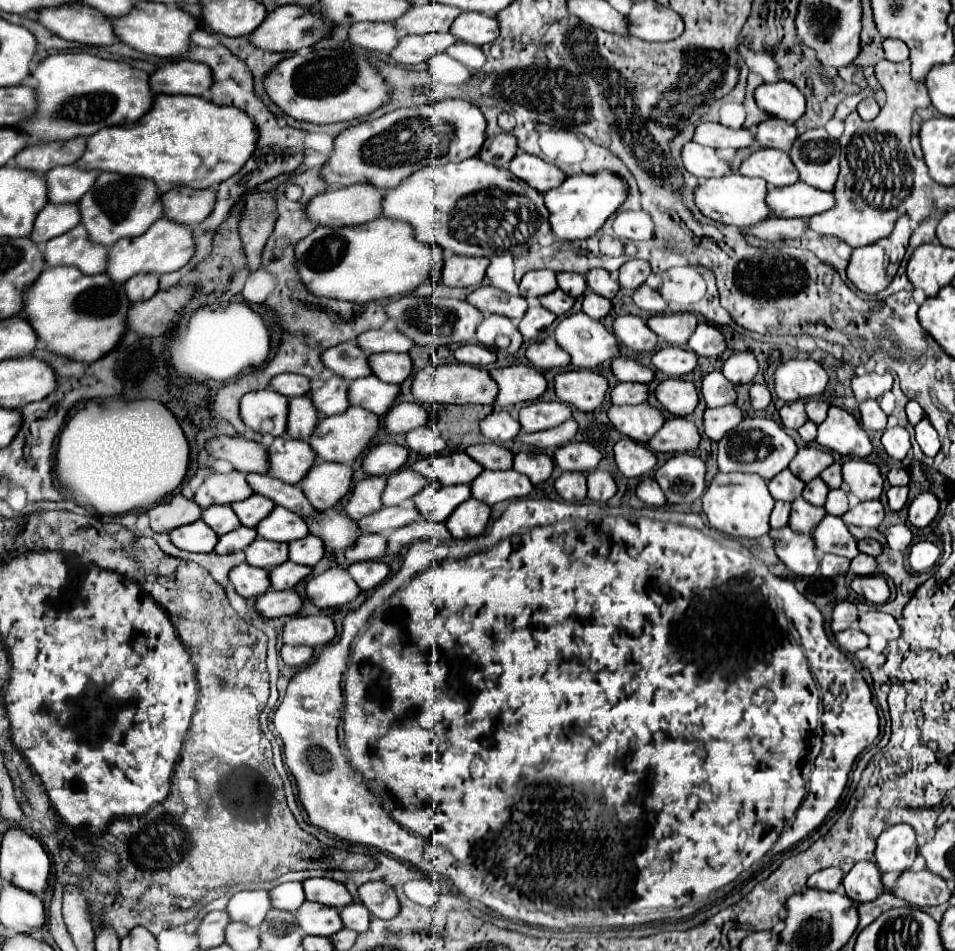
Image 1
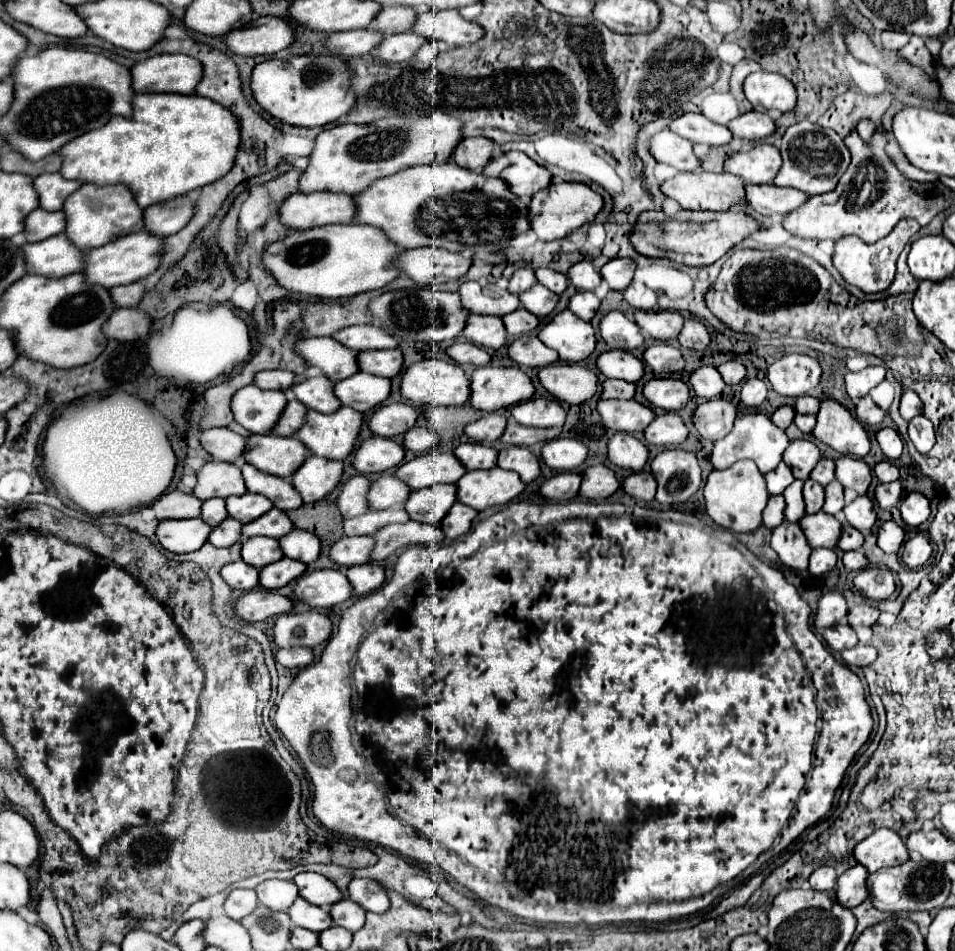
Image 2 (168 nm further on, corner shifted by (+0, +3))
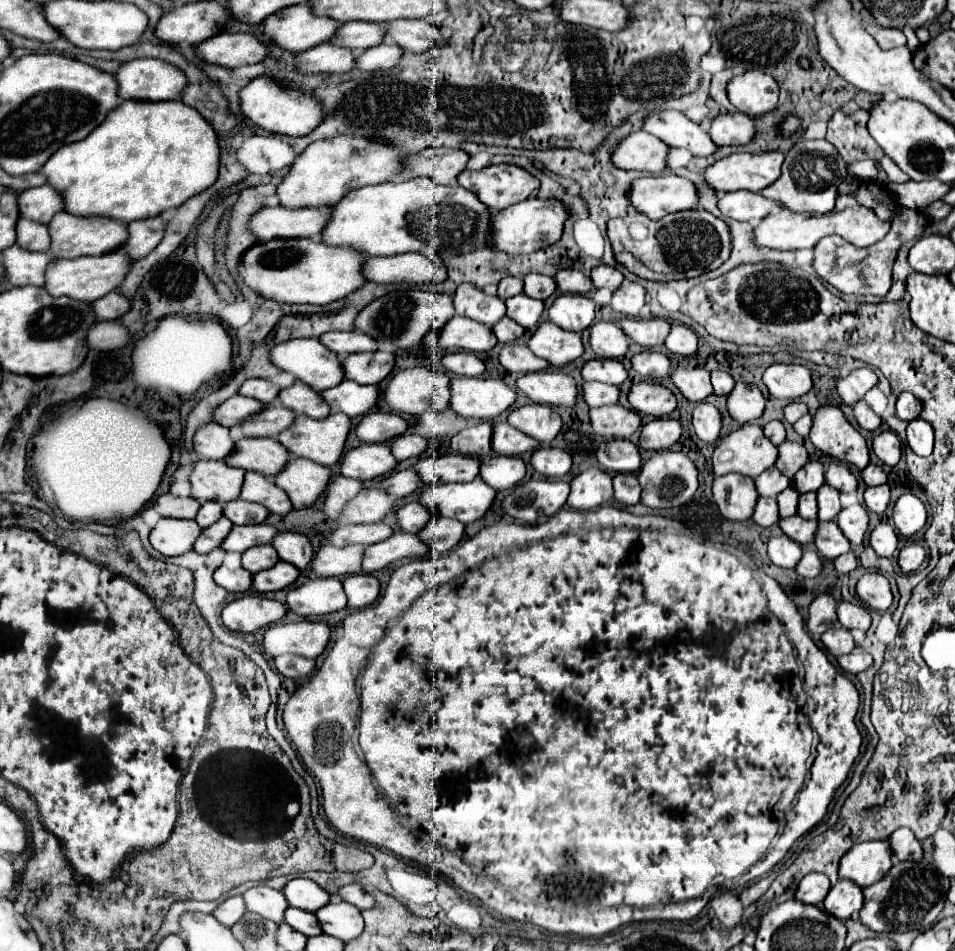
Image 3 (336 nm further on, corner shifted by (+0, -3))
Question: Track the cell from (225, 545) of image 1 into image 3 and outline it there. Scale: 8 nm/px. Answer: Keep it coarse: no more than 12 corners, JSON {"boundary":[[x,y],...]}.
{"boundary":[[225,517],[203,529],[193,549],[211,553],[233,529]]}

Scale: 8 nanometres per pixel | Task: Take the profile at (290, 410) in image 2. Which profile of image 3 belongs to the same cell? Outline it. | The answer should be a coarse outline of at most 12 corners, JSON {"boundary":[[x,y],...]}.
{"boundary":[[283,405],[249,417],[245,437],[277,437],[295,421]]}

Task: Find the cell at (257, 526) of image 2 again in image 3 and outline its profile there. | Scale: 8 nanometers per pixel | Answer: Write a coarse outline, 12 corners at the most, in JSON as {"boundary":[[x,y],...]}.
{"boundary":[[267,523],[233,527],[221,549],[243,553],[271,543]]}

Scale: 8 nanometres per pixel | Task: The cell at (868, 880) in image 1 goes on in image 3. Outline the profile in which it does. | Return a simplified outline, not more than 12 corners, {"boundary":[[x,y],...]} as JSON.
{"boundary":[[837,881],[823,909],[843,921],[863,907],[861,887]]}

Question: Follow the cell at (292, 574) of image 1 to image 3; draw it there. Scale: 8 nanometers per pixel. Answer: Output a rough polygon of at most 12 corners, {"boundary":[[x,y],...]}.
{"boundary":[[279,561],[253,575],[259,593],[279,591],[295,583],[299,569]]}

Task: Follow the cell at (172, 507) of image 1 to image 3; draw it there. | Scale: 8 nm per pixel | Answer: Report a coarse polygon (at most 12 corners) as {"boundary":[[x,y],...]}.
{"boundary":[[171,493],[157,497],[153,509],[165,517],[195,519],[201,505]]}

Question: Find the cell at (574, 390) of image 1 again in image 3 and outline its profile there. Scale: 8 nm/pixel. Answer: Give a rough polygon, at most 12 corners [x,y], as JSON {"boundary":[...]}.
{"boundary":[[529,373],[517,387],[535,403],[573,407],[567,373]]}

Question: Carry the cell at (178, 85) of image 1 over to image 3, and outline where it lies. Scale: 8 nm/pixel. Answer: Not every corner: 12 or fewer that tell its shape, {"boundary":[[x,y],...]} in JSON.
{"boundary":[[161,59],[115,73],[121,99],[171,101],[185,73]]}

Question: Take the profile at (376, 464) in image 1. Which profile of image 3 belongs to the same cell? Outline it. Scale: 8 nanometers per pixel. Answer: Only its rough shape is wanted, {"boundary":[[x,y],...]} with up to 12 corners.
{"boundary":[[363,443],[343,457],[341,475],[367,481],[397,461],[385,443]]}

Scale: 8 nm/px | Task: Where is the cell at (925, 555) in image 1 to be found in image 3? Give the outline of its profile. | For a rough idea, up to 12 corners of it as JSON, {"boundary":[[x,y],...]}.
{"boundary":[[919,543],[905,545],[899,553],[899,567],[905,575],[915,573],[925,561]]}

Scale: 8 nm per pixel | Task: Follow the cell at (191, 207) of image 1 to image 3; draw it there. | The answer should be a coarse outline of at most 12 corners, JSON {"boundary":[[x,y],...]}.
{"boundary":[[161,217],[131,221],[123,253],[137,261],[163,239]]}

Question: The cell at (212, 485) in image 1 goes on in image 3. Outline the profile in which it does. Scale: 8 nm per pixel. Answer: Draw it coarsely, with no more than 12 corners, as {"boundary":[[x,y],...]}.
{"boundary":[[197,461],[191,497],[227,503],[241,495],[243,469]]}

